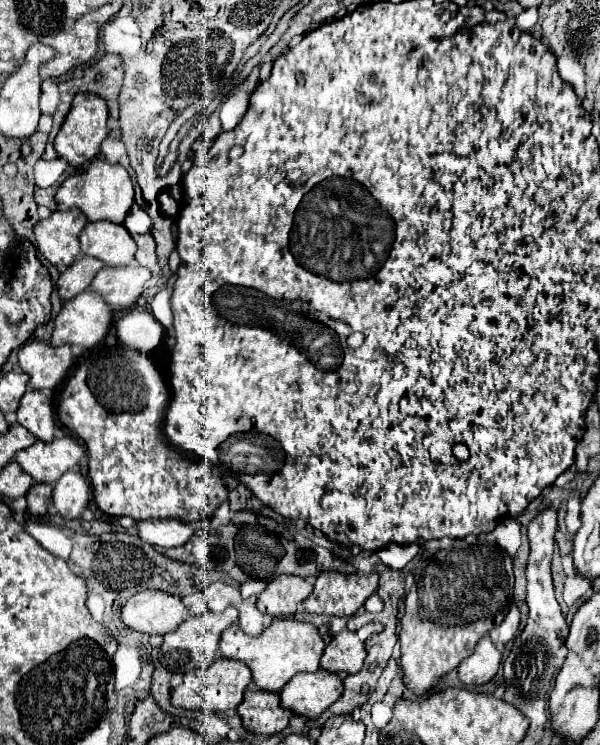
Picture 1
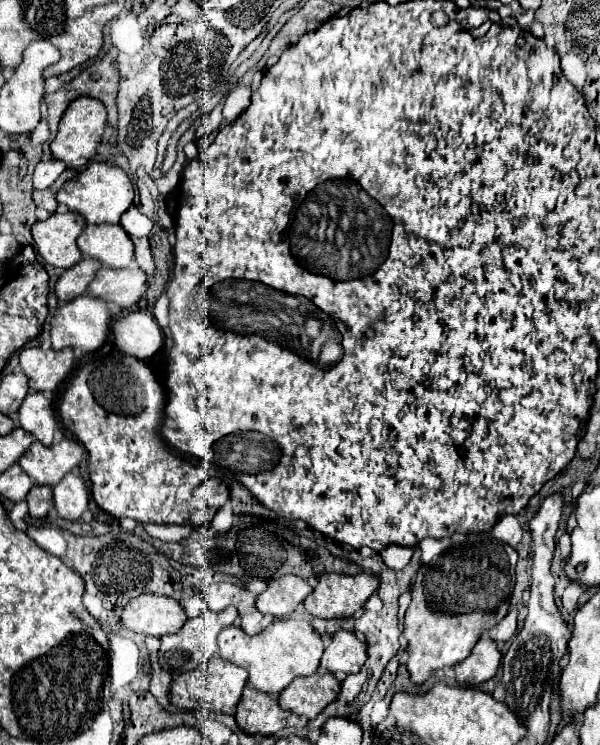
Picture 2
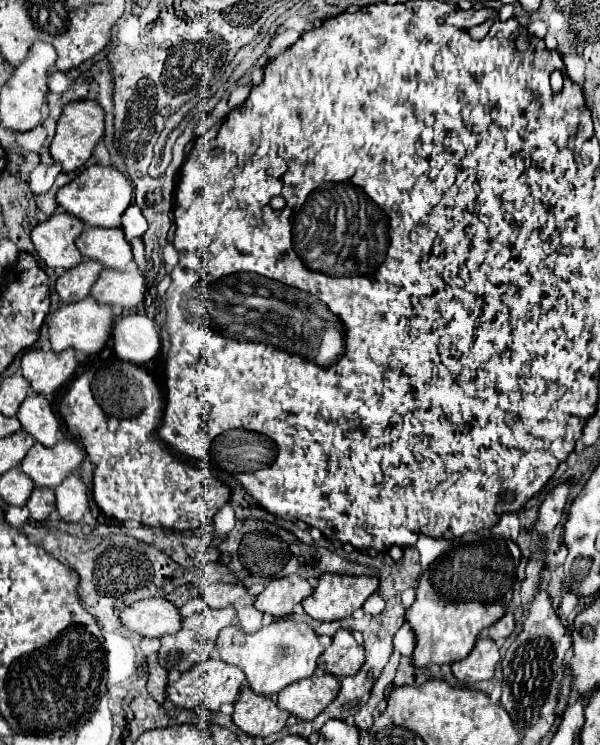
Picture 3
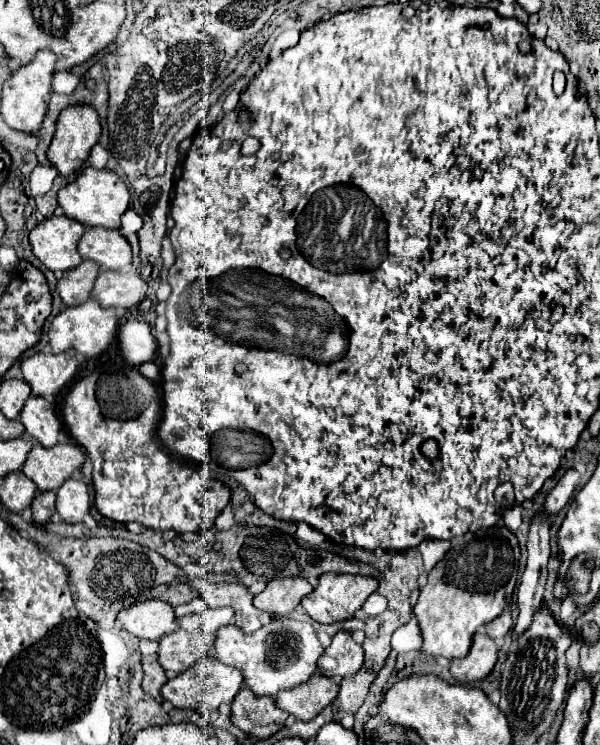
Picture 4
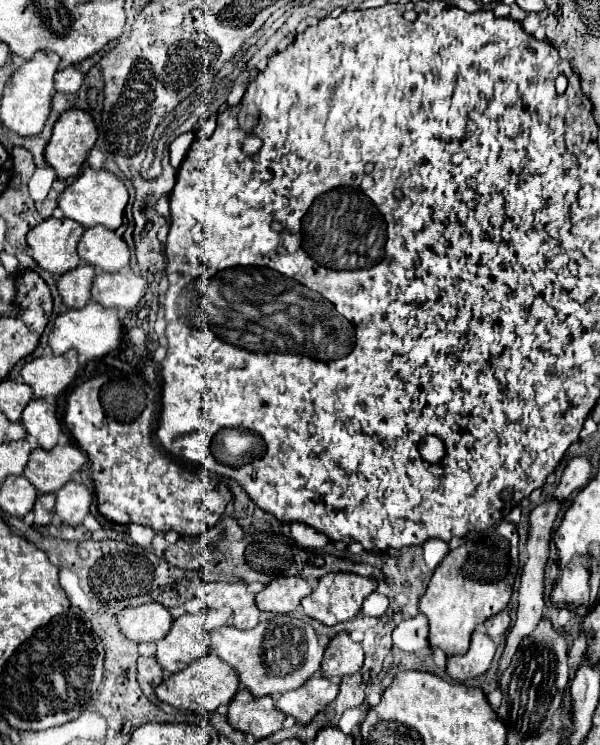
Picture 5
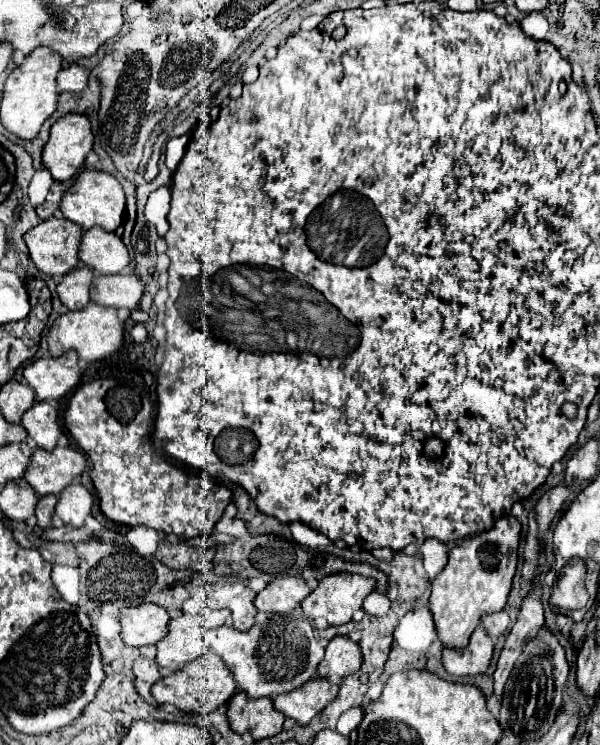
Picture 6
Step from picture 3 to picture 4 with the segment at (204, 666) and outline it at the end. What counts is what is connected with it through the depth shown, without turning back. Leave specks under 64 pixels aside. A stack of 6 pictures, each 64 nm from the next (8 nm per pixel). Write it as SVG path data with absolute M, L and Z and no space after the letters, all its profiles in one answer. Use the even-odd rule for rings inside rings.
M206 656L202 660L198 660L196 664L192 664L188 670L184 670L182 674L178 674L176 678L168 680L162 690L160 696L168 702L172 702L176 708L186 708L186 710L218 710L220 704L230 704L234 700L234 696L238 694L242 686L242 674L232 668L222 664L220 660Z

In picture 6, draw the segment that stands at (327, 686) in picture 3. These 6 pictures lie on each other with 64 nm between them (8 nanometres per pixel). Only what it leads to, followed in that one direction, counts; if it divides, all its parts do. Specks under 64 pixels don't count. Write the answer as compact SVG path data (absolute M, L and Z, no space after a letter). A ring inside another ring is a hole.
M312 678L308 684L274 698L274 708L298 724L308 724L316 714L322 712L338 694L338 686L330 684L326 678Z

